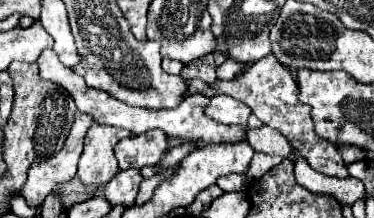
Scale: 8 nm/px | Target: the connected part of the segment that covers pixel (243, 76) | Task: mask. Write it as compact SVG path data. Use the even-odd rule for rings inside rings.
M270 53L268 57L252 63L244 73L240 73L238 77L230 79L230 81L214 81L214 83L204 83L204 81L190 81L188 83L188 95L190 93L202 93L208 97L226 93L234 99L244 101L252 113L264 121L264 125L278 129L288 141L290 145L314 167L320 169L320 173L326 175L334 175L334 177L348 177L348 169L338 153L338 145L332 145L332 141L324 141L322 137L316 135L314 125L312 125L312 117L310 117L310 109L308 105L304 105L302 101L298 101L298 85L290 73L290 69L286 69L284 65L280 65L276 61L276 57Z

